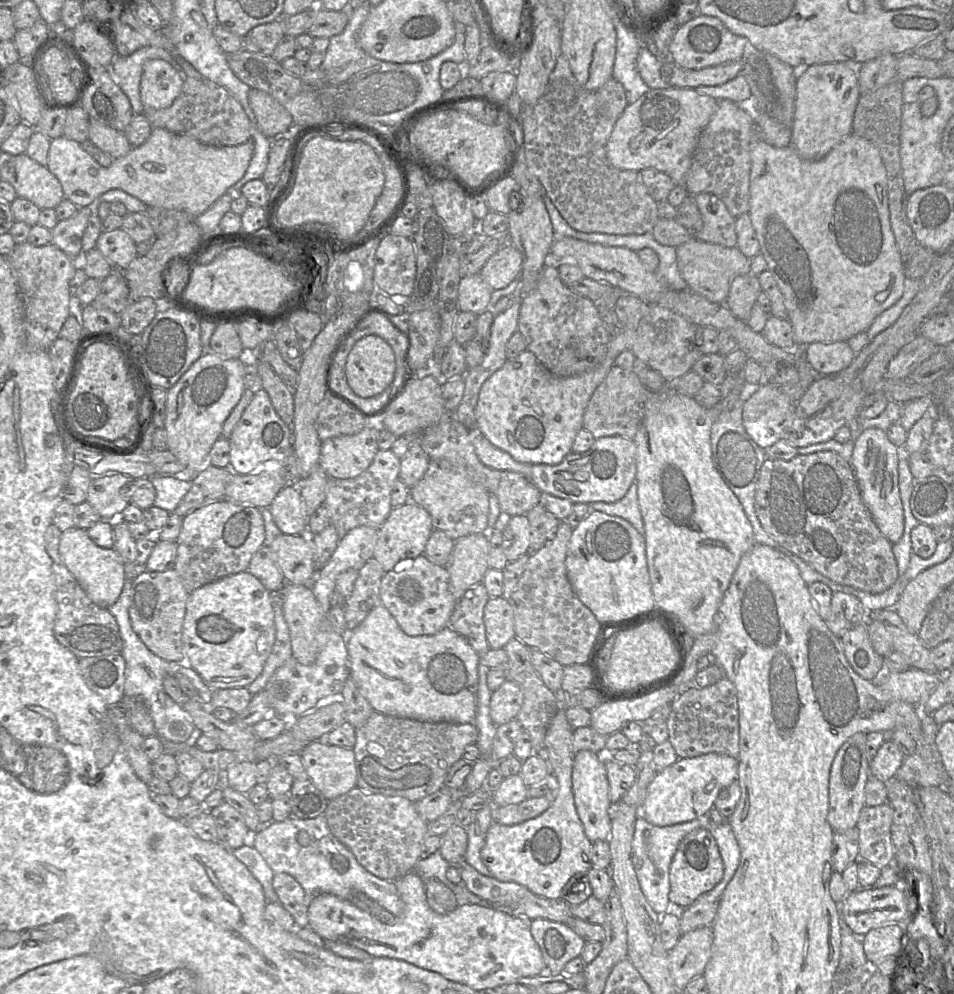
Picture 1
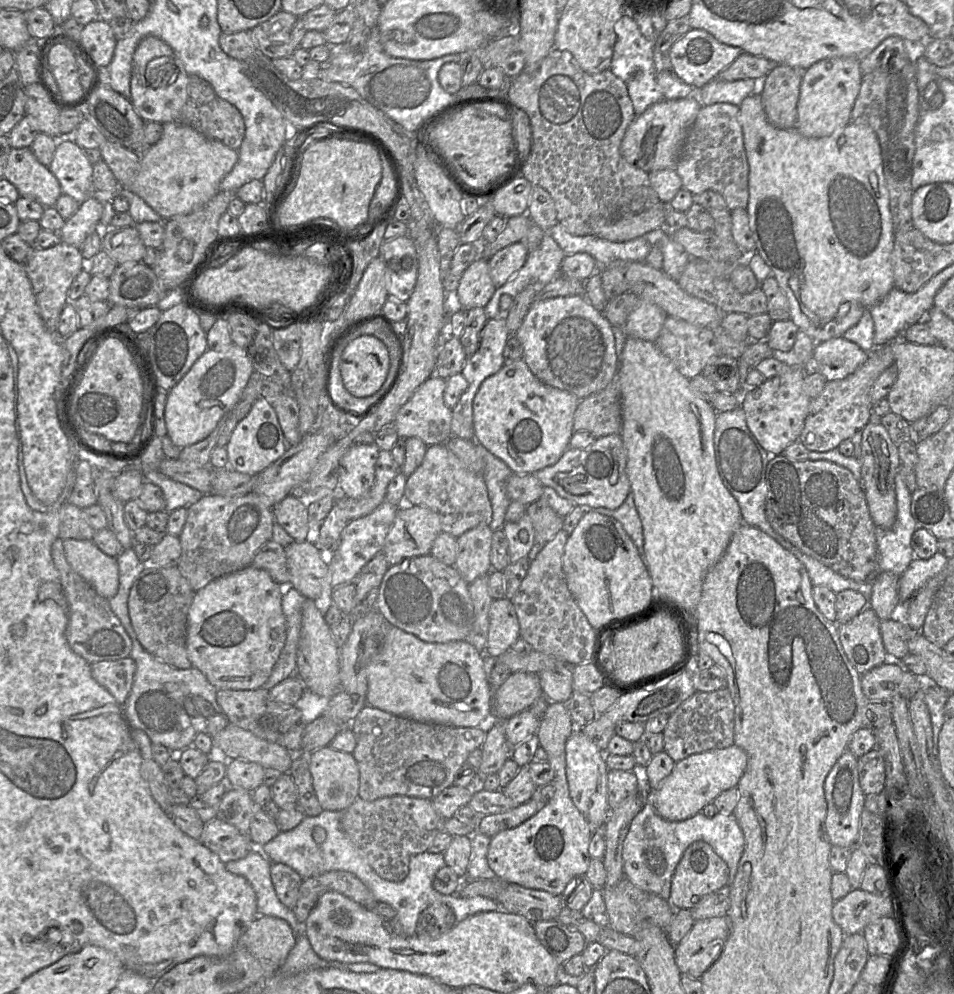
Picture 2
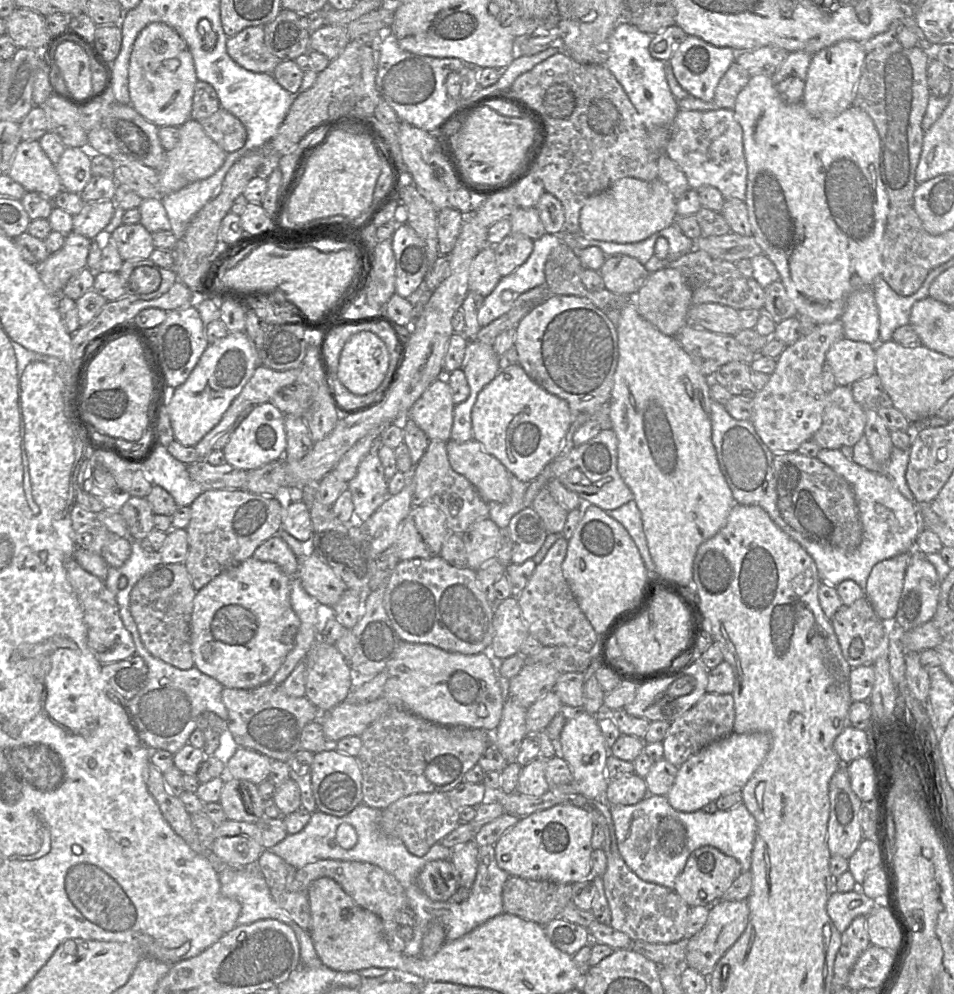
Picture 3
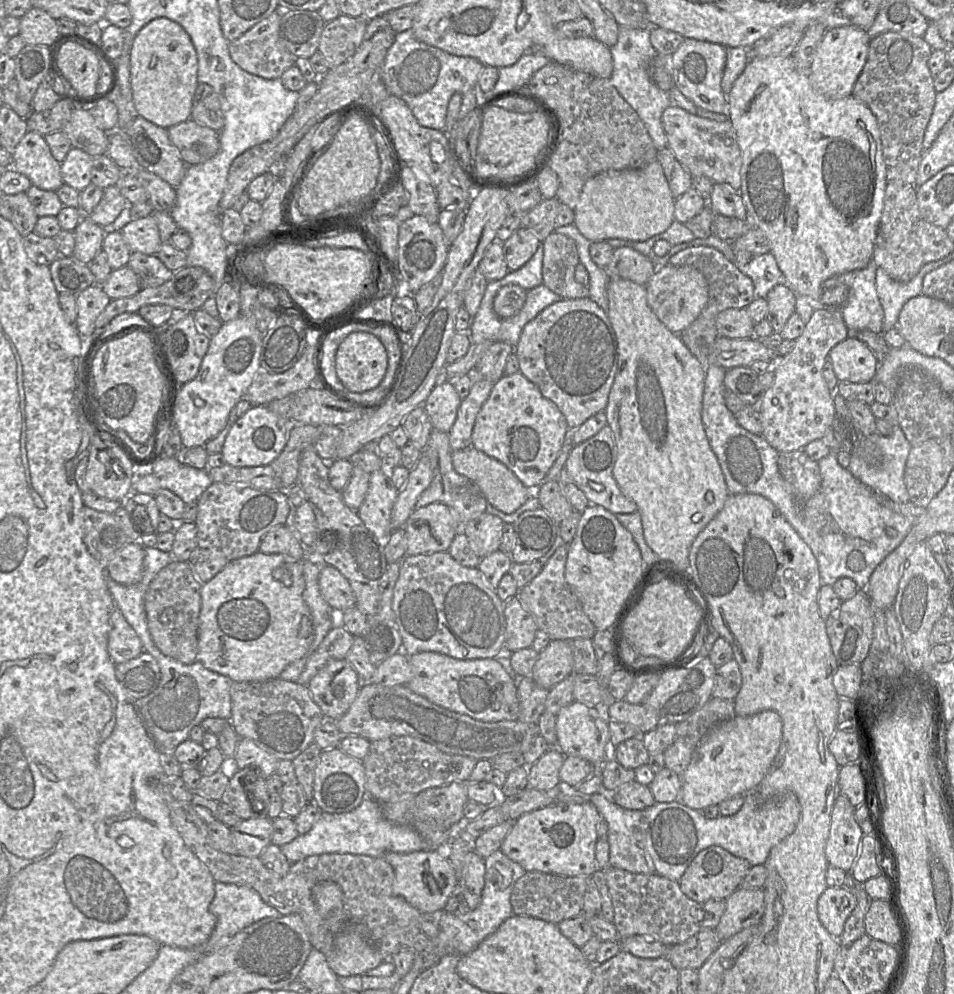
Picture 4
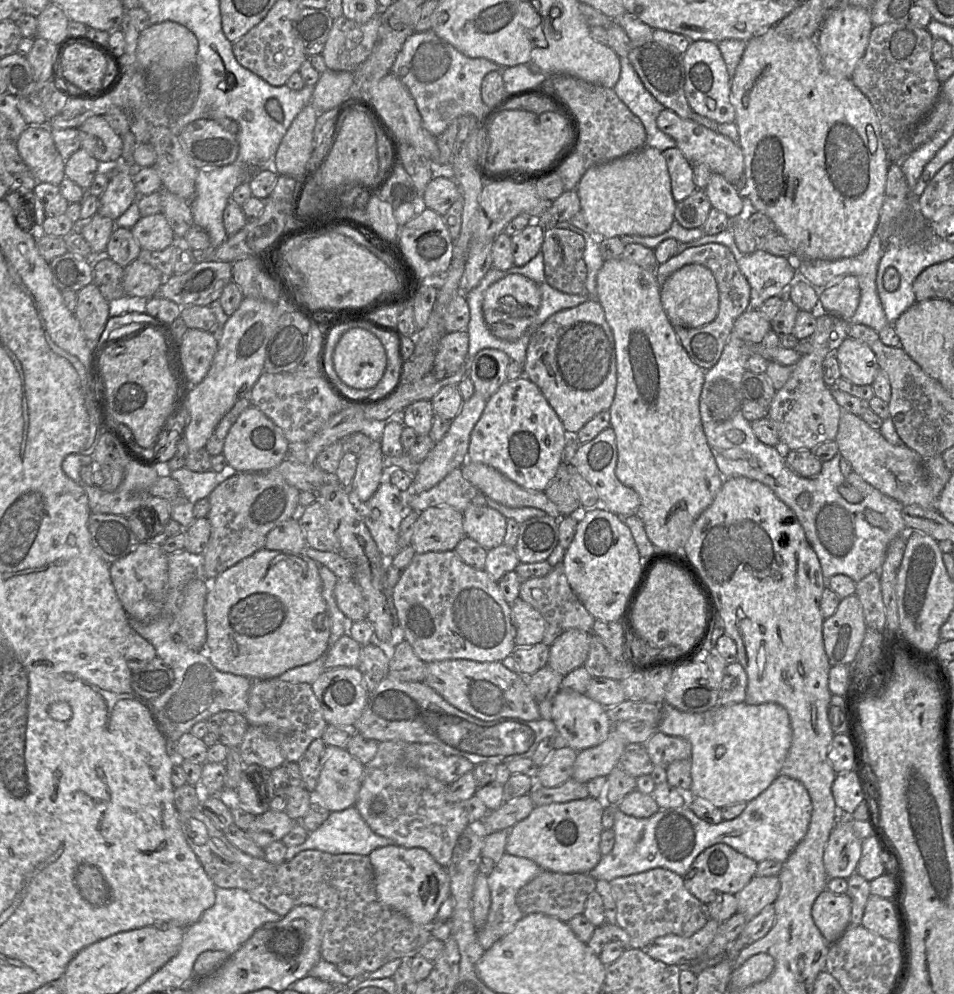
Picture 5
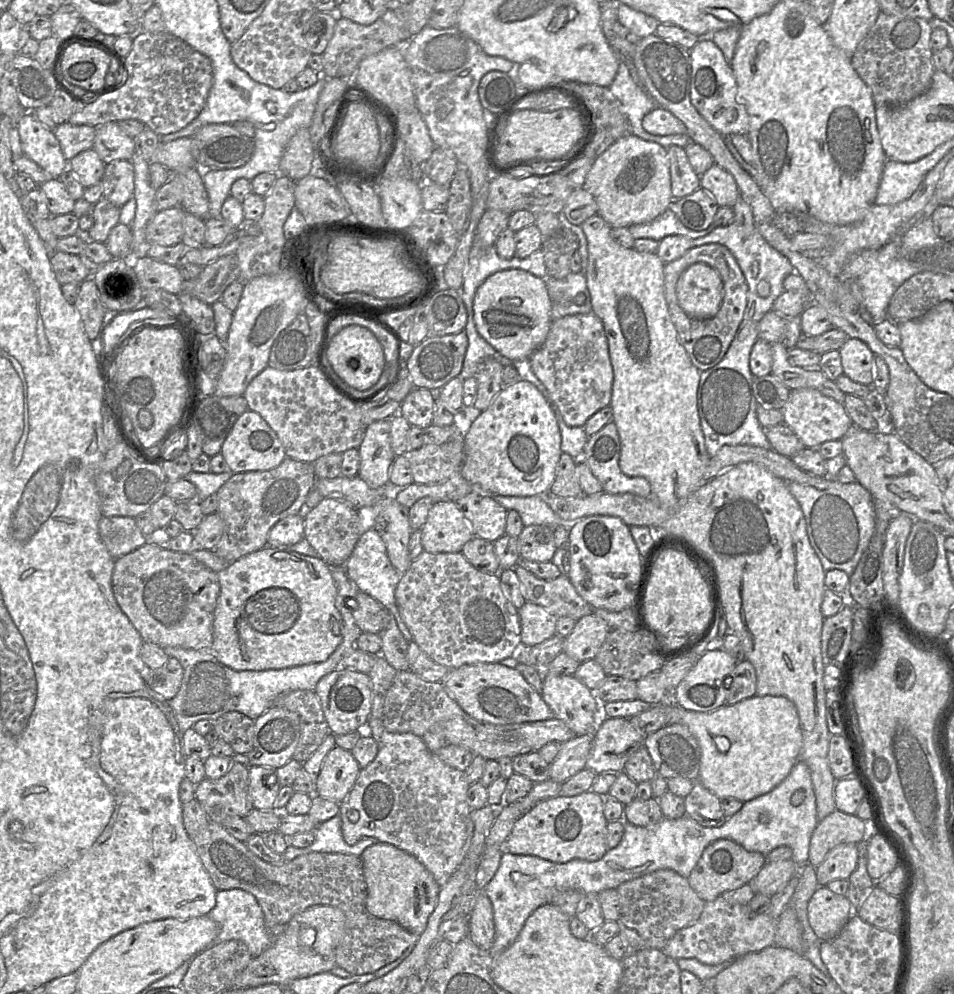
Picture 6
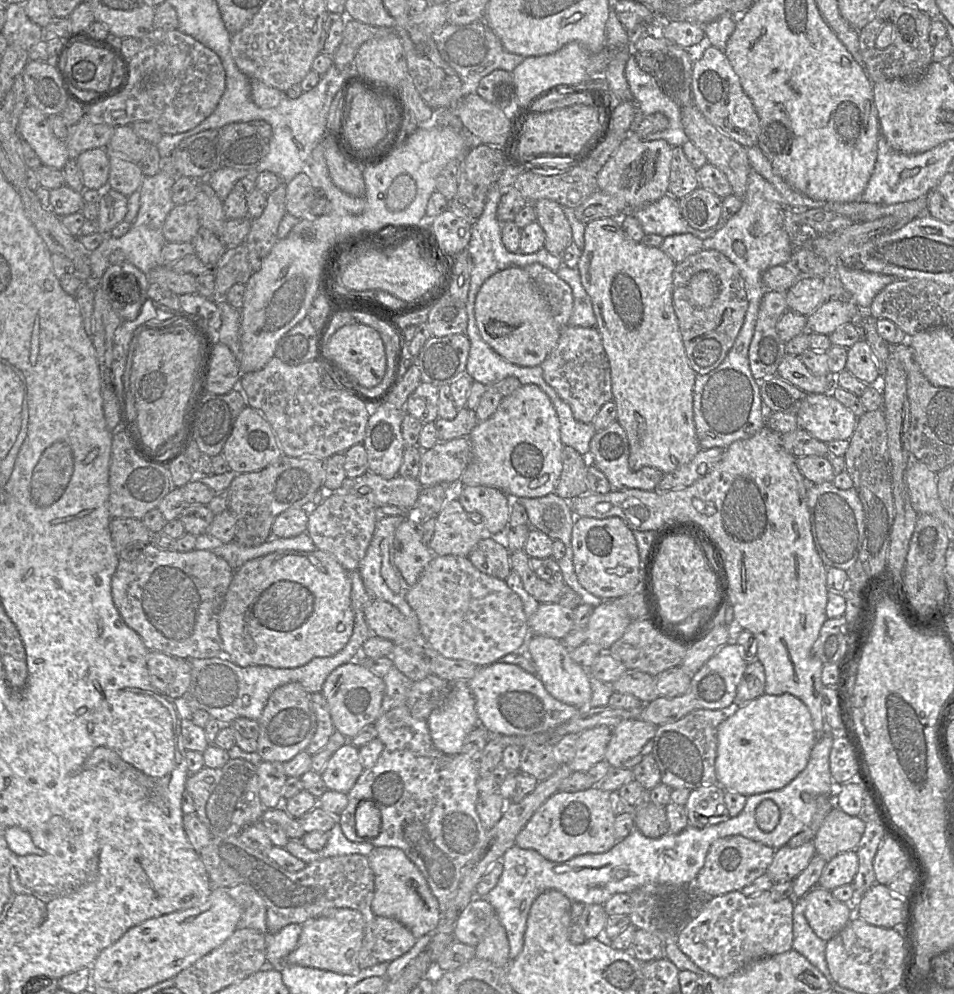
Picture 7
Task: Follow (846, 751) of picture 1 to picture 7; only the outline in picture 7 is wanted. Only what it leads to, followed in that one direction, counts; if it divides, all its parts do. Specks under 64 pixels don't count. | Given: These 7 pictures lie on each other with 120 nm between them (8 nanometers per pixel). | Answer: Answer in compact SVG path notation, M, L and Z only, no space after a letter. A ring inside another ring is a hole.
M855 850L839 854L826 864L818 886L832 891L845 884L852 884L858 866L859 859Z

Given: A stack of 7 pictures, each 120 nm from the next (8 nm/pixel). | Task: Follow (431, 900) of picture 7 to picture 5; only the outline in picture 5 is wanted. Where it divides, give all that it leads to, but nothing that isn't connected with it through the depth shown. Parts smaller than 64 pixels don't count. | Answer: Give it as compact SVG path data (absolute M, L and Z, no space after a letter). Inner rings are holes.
M392 844L374 849L368 856L374 871L378 900L403 913L413 922L430 926L441 904L450 896L450 879L446 868L422 848L405 848Z

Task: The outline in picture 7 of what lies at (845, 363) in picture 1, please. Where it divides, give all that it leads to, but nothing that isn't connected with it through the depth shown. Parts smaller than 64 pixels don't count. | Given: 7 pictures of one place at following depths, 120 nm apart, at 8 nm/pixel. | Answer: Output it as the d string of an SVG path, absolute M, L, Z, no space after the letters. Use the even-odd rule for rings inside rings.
M865 339L848 349L845 369L867 385L877 384L882 378L873 351Z

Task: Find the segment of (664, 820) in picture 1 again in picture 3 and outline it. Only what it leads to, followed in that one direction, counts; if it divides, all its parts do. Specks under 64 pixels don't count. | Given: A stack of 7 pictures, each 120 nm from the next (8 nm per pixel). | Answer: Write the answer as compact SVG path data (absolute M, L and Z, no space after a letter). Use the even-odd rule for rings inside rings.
M733 732L707 745L678 767L674 783L666 795L669 804L677 811L691 813L731 791L741 791L764 761L770 747L770 735L761 732Z

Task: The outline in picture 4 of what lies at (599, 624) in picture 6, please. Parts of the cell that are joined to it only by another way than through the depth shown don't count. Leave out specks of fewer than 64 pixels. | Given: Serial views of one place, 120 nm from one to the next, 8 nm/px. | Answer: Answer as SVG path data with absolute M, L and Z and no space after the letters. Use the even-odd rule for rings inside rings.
M551 640L538 654L531 678L541 688L553 686L573 674L573 654L569 640Z

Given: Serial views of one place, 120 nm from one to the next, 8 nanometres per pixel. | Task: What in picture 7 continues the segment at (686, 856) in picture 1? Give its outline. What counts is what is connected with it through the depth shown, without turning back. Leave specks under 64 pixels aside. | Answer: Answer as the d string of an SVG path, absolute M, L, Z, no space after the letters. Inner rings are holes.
M740 835L720 838L710 846L704 865L694 880L694 886L703 896L708 897L741 891L767 872L774 854L775 849Z

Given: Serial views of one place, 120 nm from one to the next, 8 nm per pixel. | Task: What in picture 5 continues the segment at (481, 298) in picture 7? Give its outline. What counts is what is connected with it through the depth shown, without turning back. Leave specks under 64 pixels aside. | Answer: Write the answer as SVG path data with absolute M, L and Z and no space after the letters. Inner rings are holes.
M509 274L491 284L483 297L483 316L491 333L504 340L516 340L534 321L541 303L539 285L521 274Z

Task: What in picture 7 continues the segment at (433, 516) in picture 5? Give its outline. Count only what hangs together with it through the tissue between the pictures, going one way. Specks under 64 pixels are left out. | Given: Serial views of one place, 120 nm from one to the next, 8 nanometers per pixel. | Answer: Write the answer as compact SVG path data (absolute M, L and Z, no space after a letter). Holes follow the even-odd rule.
M450 497L435 519L433 537L428 544L434 555L467 557L479 541L490 536L482 523L475 523L471 519L471 516L464 510L457 497Z

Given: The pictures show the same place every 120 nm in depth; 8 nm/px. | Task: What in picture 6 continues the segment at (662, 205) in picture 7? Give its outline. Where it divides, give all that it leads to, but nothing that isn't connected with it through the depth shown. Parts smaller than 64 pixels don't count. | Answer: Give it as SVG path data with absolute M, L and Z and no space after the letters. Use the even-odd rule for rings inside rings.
M669 207L654 220L648 223L634 224L628 228L634 239L649 238L659 242L669 235L682 235L694 240L708 235L716 226L713 222L705 230L690 230L679 220L673 209Z

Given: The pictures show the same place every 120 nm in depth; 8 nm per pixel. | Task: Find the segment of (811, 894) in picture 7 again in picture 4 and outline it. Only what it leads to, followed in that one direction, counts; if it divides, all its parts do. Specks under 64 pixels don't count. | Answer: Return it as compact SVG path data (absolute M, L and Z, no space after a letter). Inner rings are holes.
M827 887L817 902L819 920L829 934L838 939L856 905L857 899L853 892L844 887Z

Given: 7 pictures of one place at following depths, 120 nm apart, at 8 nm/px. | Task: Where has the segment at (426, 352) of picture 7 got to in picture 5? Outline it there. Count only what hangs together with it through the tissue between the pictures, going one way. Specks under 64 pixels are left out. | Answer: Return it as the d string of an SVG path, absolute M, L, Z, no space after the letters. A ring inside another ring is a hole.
M467 331L446 333L440 340L432 371L455 372L466 362L469 347Z

